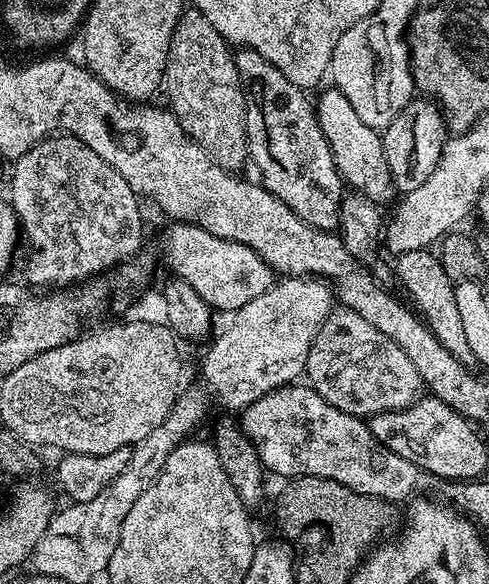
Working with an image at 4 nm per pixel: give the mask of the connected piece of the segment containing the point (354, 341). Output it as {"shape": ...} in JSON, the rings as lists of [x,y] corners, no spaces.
{"shape":[[[344,308],[334,309],[319,328],[319,332],[311,344],[307,374],[308,377],[317,378],[312,379],[311,385],[314,390],[319,392],[319,396],[323,396],[323,400],[327,400],[327,404],[362,420],[388,410],[406,410],[412,402],[417,401],[423,390],[419,372],[415,372],[415,364],[411,364],[411,360],[407,360],[403,348],[399,348],[399,344],[387,340],[387,336],[383,336],[383,332],[379,332],[371,324],[367,324],[367,320],[363,320],[363,316]]]}

